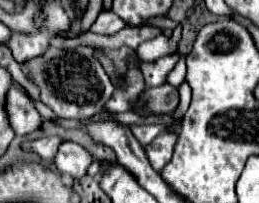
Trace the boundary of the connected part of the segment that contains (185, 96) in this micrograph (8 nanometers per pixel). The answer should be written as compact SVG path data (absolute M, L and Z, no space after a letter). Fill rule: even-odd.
M186 81L180 85L180 105L178 105L178 111L174 111L174 117L176 119L182 119L182 115L184 115L184 111L188 109L188 105L190 105L190 85L186 85Z

